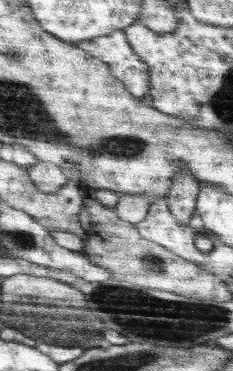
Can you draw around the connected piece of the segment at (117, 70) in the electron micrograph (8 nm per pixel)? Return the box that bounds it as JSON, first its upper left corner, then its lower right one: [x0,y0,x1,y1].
[77,29,149,98]

